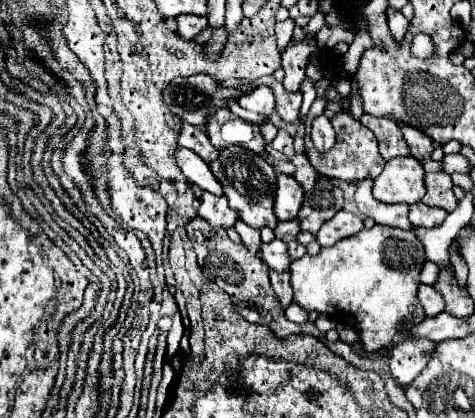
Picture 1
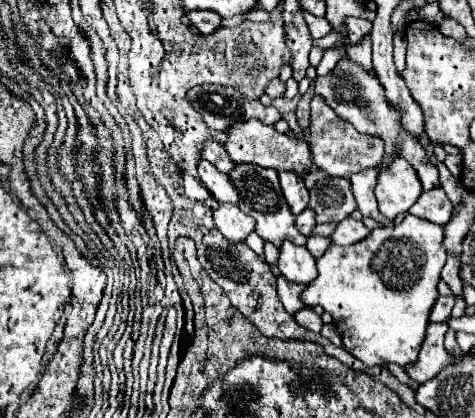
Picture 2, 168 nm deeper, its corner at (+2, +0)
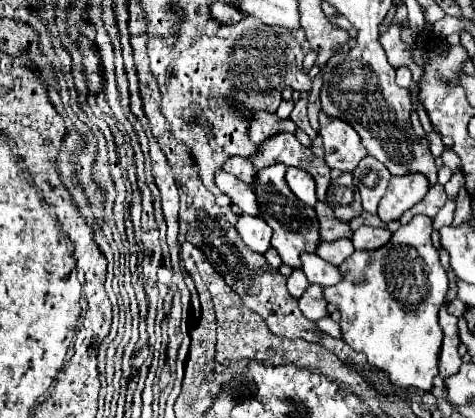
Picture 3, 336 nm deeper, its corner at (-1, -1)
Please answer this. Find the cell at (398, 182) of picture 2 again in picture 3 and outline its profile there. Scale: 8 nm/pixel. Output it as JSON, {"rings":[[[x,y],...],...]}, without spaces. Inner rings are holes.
{"rings":[[[407,173],[401,177],[391,177],[389,187],[379,203],[379,217],[383,223],[397,221],[403,211],[419,203],[429,189],[427,177],[421,173]]]}

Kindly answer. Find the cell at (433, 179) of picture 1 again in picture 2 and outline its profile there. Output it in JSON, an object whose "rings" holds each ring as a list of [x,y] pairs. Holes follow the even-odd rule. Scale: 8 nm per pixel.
{"rings":[[[342,58],[334,66],[332,72],[316,78],[314,92],[320,94],[326,100],[326,104],[340,118],[350,122],[360,134],[376,136],[384,142],[384,160],[380,162],[380,168],[386,168],[386,164],[390,164],[396,156],[400,156],[400,158],[406,158],[416,168],[424,190],[432,190],[432,188],[440,186],[438,168],[428,160],[424,146],[410,132],[404,132],[404,128],[400,128],[400,112],[396,112],[396,108],[390,108],[392,104],[388,104],[388,100],[384,96],[384,86],[376,80],[376,74],[366,72],[358,62],[354,62],[350,58]]]}

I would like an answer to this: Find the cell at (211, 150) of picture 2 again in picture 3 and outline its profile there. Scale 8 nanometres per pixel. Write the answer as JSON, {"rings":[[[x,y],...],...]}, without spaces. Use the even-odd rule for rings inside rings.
{"rings":[[[231,157],[231,159],[227,159],[225,161],[225,165],[223,165],[223,169],[227,171],[227,173],[231,173],[231,175],[235,175],[235,177],[239,177],[241,181],[247,181],[247,183],[251,183],[253,181],[253,165],[245,159],[245,157]]]}

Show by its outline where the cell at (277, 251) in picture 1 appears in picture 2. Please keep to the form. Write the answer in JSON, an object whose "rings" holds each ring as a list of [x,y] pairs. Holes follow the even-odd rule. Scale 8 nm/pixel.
{"rings":[[[286,240],[280,248],[278,270],[290,282],[310,284],[316,278],[316,260],[310,256],[306,246],[296,246]]]}

